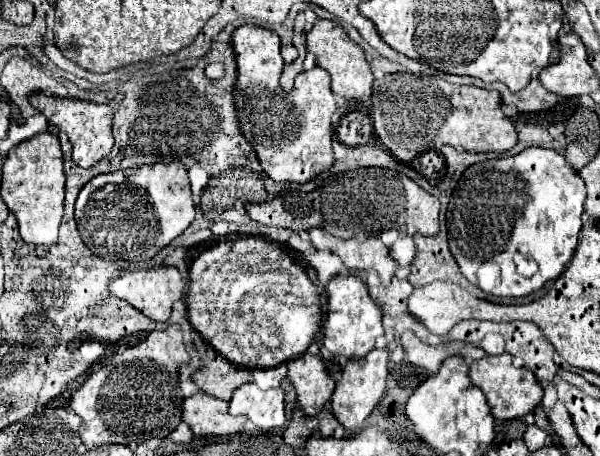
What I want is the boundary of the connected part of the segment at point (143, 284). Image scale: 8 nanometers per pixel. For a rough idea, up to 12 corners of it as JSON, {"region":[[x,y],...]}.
{"region":[[175,267],[121,271],[113,295],[155,321],[183,297]]}

